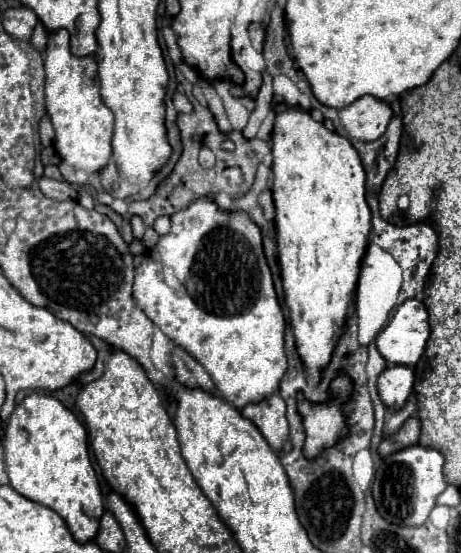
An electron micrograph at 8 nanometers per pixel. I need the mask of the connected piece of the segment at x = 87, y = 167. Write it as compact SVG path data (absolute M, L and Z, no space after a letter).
M58 30L56 34L48 36L48 46L42 54L42 64L44 70L32 70L32 60L28 58L30 64L30 92L32 98L34 86L38 84L38 76L44 76L42 82L42 96L44 96L44 108L46 114L54 126L56 132L56 152L58 156L74 166L76 170L84 170L88 176L94 172L100 172L112 156L110 140L112 140L112 128L114 128L114 114L110 108L104 106L100 98L100 80L98 80L98 66L94 56L74 56L70 52L70 34L66 30Z

